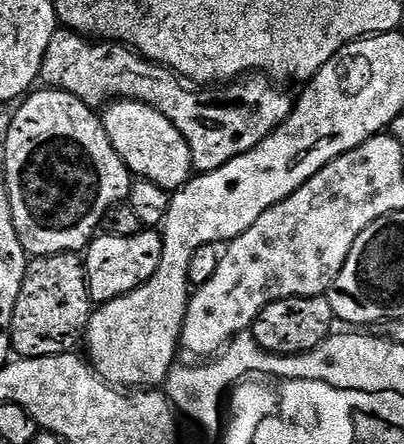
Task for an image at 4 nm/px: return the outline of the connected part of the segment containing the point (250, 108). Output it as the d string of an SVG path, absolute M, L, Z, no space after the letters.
M59 27L52 35L52 43L48 43L48 51L44 55L44 63L40 74L43 86L52 89L62 89L76 99L80 99L89 109L98 111L115 101L139 101L164 115L184 135L188 147L194 156L195 170L211 173L224 167L232 159L245 153L251 153L269 133L273 133L279 125L288 120L294 111L295 98L289 97L282 89L277 89L275 82L269 76L257 71L243 76L240 83L233 86L234 97L229 101L226 97L217 97L214 93L197 93L197 88L183 83L173 69L157 65L140 53L135 53L129 45L105 39L91 39L89 36L76 33L72 29Z

